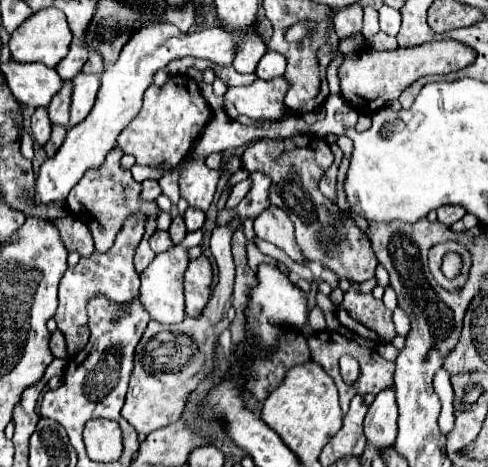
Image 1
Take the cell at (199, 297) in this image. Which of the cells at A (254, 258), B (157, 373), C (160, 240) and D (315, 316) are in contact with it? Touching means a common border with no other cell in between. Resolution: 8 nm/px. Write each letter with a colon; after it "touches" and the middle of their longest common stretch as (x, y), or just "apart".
A: apart
B: touches (203, 307)
C: apart
D: apart

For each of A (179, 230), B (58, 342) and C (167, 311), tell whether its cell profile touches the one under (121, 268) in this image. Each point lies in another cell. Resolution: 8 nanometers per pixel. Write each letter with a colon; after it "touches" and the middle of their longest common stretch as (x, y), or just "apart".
A: apart
B: touches (65, 342)
C: touches (139, 285)

